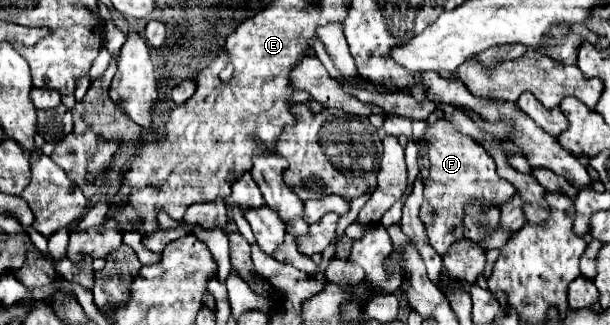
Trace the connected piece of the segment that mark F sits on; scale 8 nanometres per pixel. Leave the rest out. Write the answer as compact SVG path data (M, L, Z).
M436 120L434 124L428 124L422 140L426 142L428 150L430 174L428 180L422 180L424 202L420 208L420 220L426 228L428 244L440 256L444 256L450 244L464 238L464 206L470 200L484 200L486 204L504 204L514 196L514 186L496 174L496 164L492 156L480 144L476 144L470 136L464 136L454 130L454 126L446 120Z

